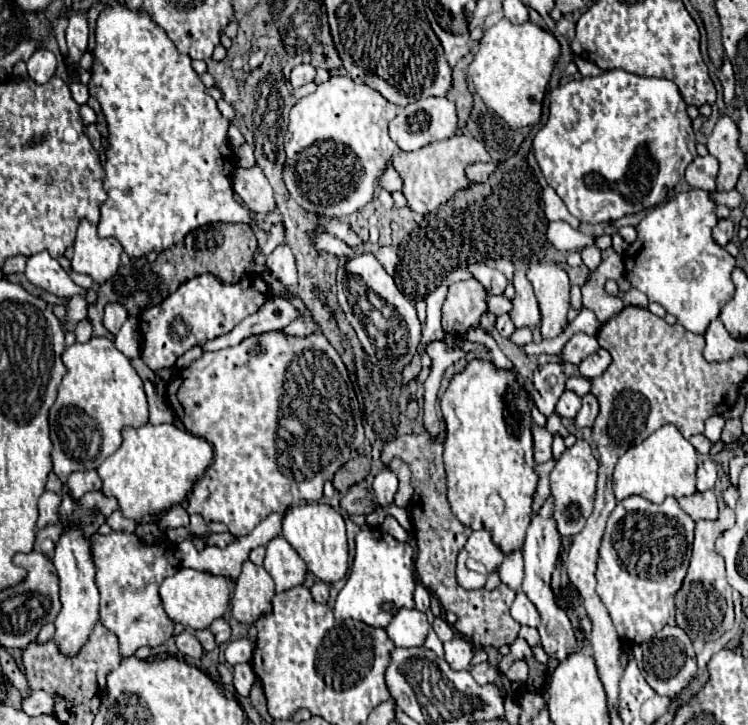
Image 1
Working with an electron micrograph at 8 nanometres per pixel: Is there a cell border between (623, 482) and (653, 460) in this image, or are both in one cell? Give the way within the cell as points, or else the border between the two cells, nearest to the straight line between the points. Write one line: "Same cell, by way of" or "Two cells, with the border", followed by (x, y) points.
Same cell, by way of (637, 471)

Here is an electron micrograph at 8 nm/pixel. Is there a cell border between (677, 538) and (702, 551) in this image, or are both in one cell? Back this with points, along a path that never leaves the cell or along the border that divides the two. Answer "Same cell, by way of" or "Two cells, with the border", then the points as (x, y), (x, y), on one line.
Two cells, with the border (692, 553), (693, 544)

